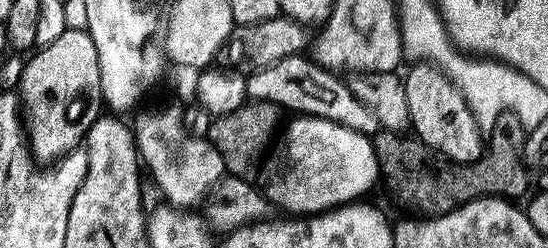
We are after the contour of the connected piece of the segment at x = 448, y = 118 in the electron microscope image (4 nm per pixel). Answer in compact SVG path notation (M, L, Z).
M415 64L410 67L411 71L403 78L405 88L405 104L409 104L409 120L414 137L434 150L436 155L442 156L449 162L475 162L484 153L485 142L481 137L481 131L475 123L471 109L467 101L461 96L455 85L444 77L440 70L430 64Z

